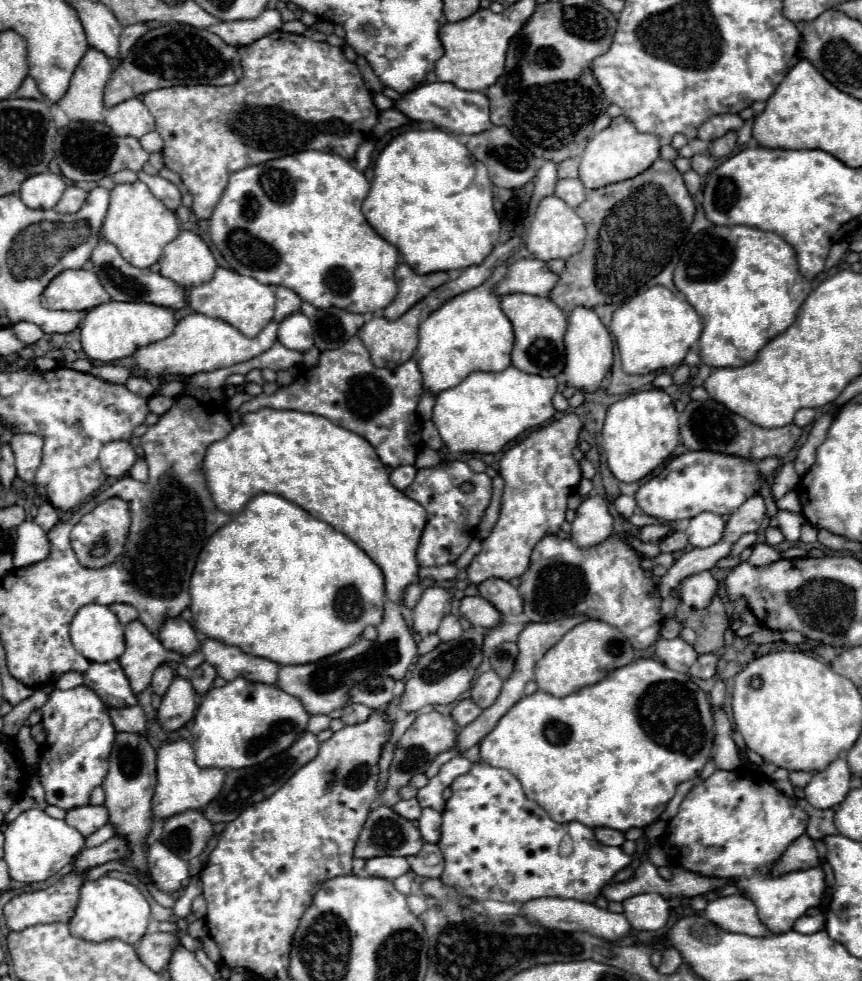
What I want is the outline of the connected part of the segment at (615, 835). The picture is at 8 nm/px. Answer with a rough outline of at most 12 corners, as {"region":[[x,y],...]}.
{"region":[[596,828],[594,834],[602,844],[622,846],[624,834],[612,828]]}

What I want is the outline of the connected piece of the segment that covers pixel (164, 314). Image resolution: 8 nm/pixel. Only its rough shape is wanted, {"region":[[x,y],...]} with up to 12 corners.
{"region":[[106,302],[82,324],[90,360],[112,362],[164,340],[172,308]]}

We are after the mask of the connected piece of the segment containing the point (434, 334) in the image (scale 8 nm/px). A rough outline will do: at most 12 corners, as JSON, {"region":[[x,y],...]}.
{"region":[[488,282],[420,324],[414,360],[436,396],[512,364],[512,324]]}

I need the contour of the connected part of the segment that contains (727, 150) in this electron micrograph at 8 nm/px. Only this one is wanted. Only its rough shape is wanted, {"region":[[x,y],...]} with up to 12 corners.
{"region":[[726,132],[712,142],[708,154],[726,158],[736,146],[738,134]]}

